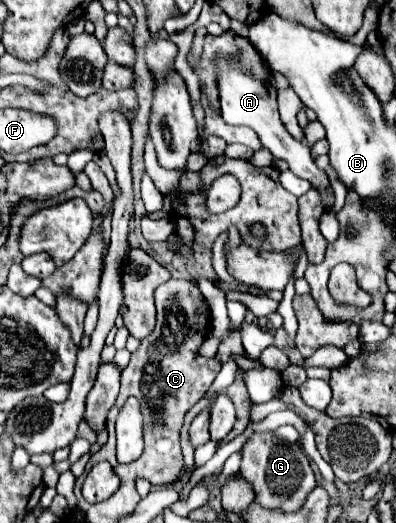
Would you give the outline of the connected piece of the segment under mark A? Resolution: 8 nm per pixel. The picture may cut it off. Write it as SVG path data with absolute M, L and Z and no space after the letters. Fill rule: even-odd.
M218 60L220 66L220 76L218 76L218 88L220 88L220 104L222 104L222 118L226 124L232 126L248 126L252 128L258 136L264 148L268 148L274 158L278 160L286 160L290 170L300 176L310 180L310 184L320 190L320 192L332 192L332 184L328 174L318 168L310 156L310 148L302 142L298 142L296 138L292 138L288 134L288 130L284 128L280 116L278 116L278 106L276 106L276 90L270 90L264 82L254 80L246 74L242 74L240 70L230 70L226 60Z

